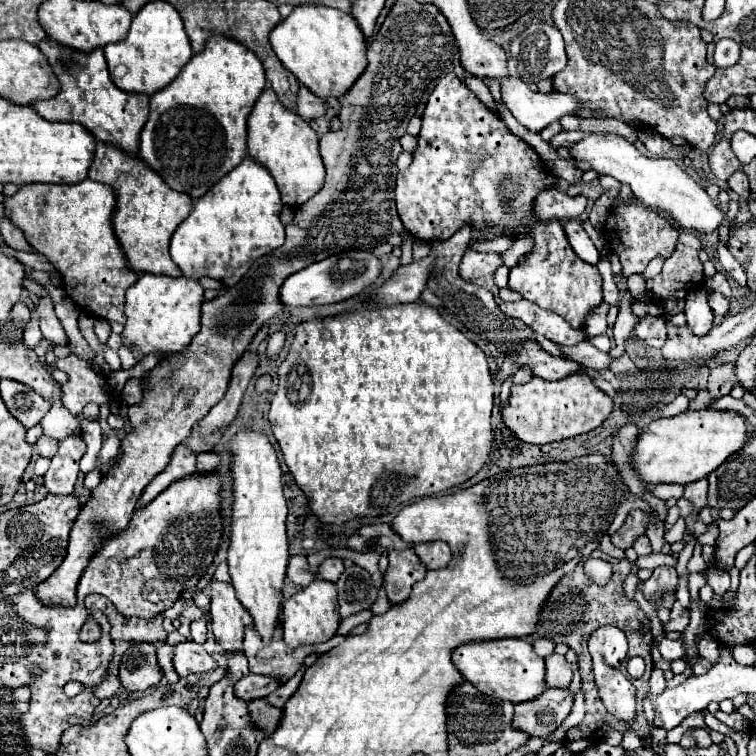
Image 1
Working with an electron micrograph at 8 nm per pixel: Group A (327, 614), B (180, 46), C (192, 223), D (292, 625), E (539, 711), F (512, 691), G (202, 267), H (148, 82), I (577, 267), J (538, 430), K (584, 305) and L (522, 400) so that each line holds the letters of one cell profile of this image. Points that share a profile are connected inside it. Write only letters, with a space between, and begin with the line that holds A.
A D
B H
C G
E
F
I K
J L

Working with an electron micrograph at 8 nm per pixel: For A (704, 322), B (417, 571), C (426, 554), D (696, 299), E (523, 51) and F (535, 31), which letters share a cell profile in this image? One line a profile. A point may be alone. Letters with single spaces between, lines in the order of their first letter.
A D
B
C
E F

